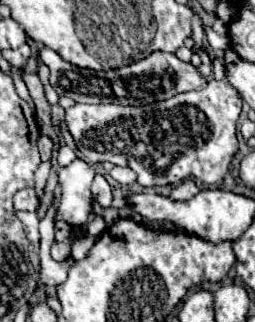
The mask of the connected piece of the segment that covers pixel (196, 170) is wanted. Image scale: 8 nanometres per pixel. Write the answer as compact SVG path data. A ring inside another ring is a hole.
M223 79L209 81L205 89L179 93L167 101L143 107L75 103L65 109L65 123L87 163L115 163L115 153L125 155L127 165L139 175L139 183L155 187L181 183L187 177L203 183L221 183L239 147L235 135L239 115L239 91Z

